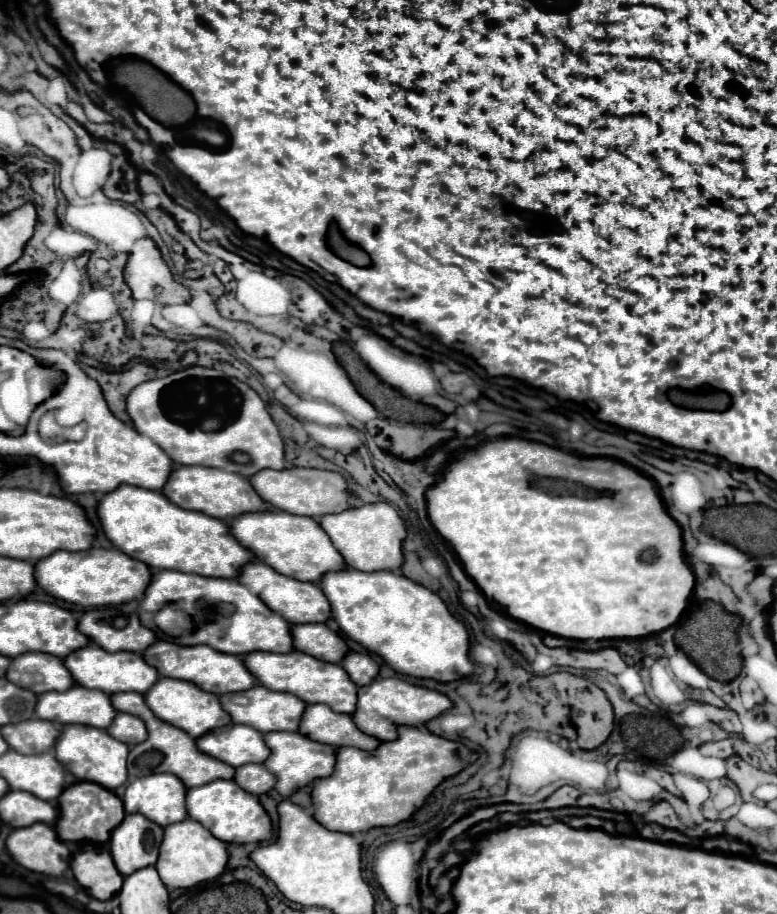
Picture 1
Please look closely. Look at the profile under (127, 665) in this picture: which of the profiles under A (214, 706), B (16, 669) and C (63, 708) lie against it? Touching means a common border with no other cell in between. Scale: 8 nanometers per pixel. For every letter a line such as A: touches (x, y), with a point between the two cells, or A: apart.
A: touches (152, 685)
B: touches (68, 671)
C: touches (92, 689)

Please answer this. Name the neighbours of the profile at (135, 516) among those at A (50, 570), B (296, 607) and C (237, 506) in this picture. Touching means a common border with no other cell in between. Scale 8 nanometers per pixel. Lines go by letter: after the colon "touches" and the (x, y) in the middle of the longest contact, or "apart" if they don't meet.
A: touches (133, 558)
B: touches (242, 566)
C: touches (190, 509)

